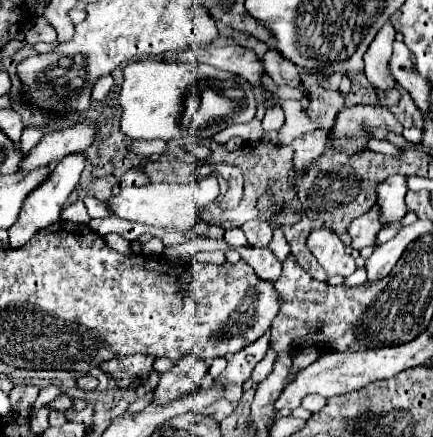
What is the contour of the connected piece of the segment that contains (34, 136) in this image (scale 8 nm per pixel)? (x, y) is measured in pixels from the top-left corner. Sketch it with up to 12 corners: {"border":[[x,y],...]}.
{"border":[[24,129],[20,139],[22,153],[28,153],[36,147],[42,129]]}

